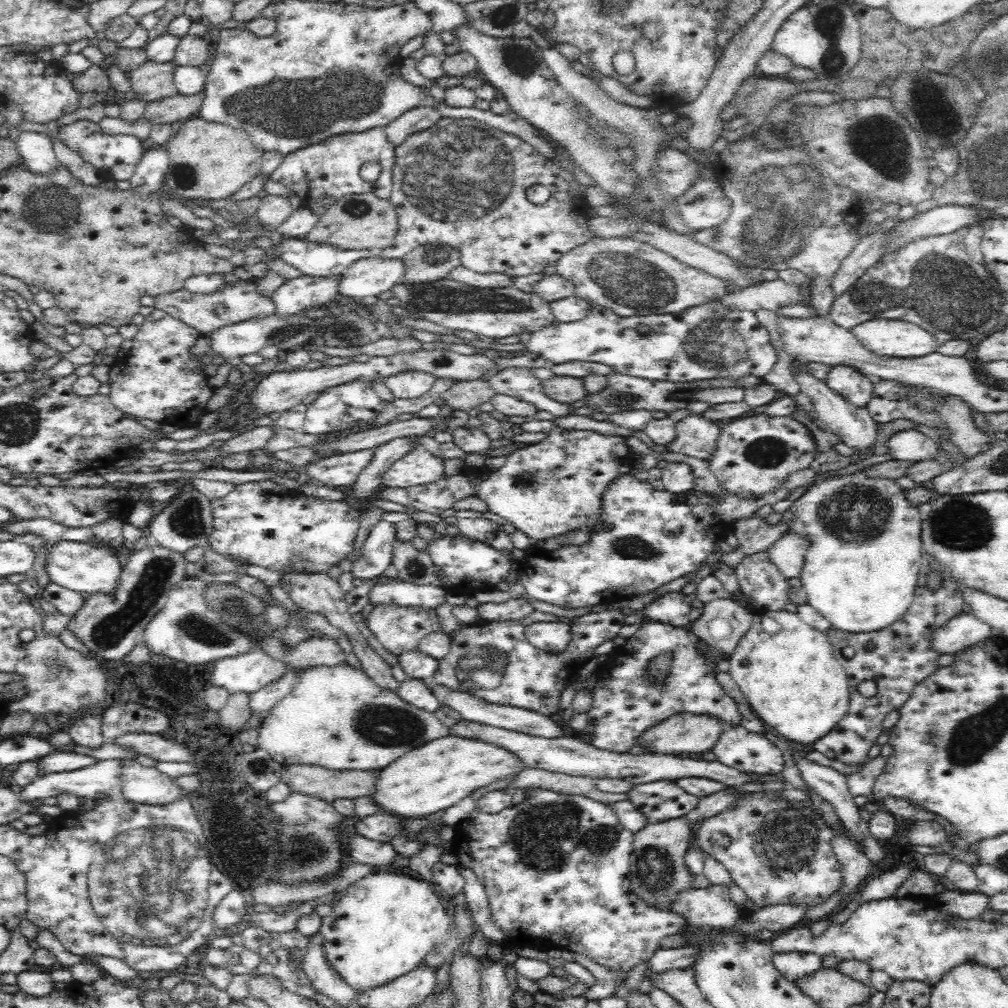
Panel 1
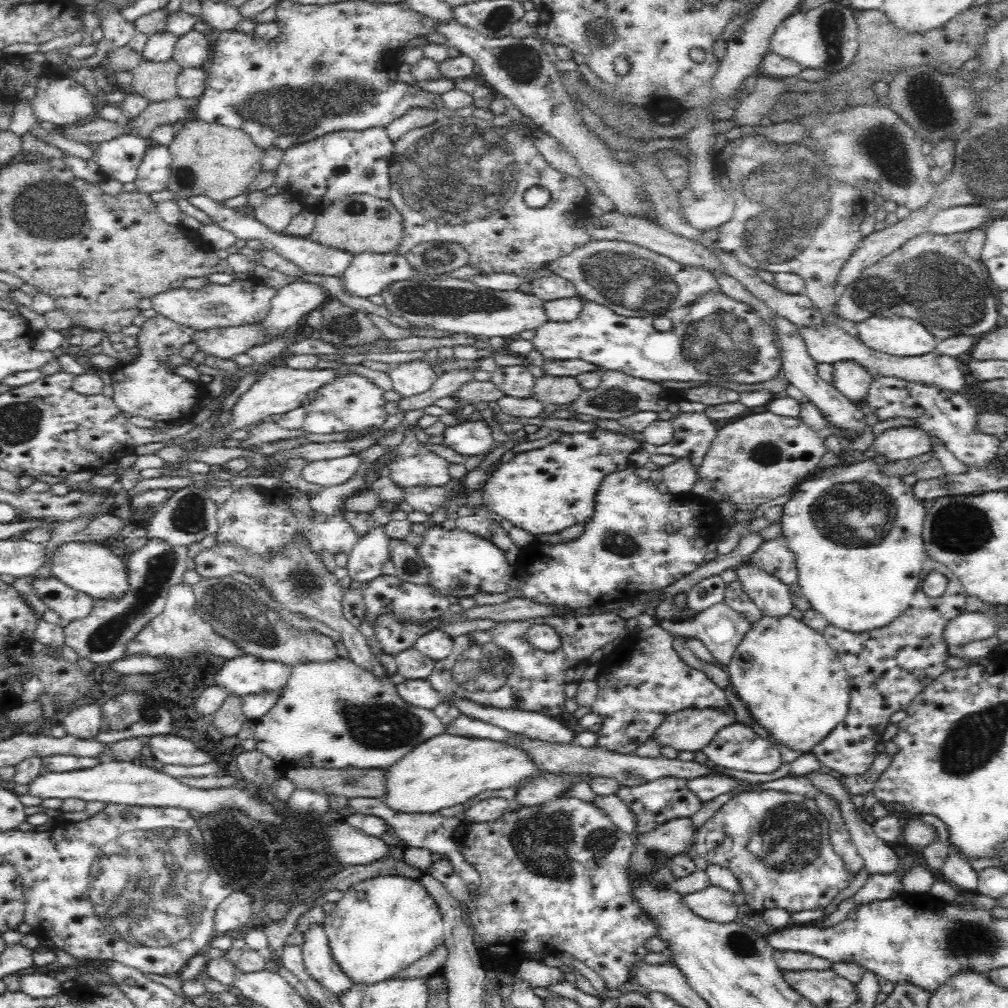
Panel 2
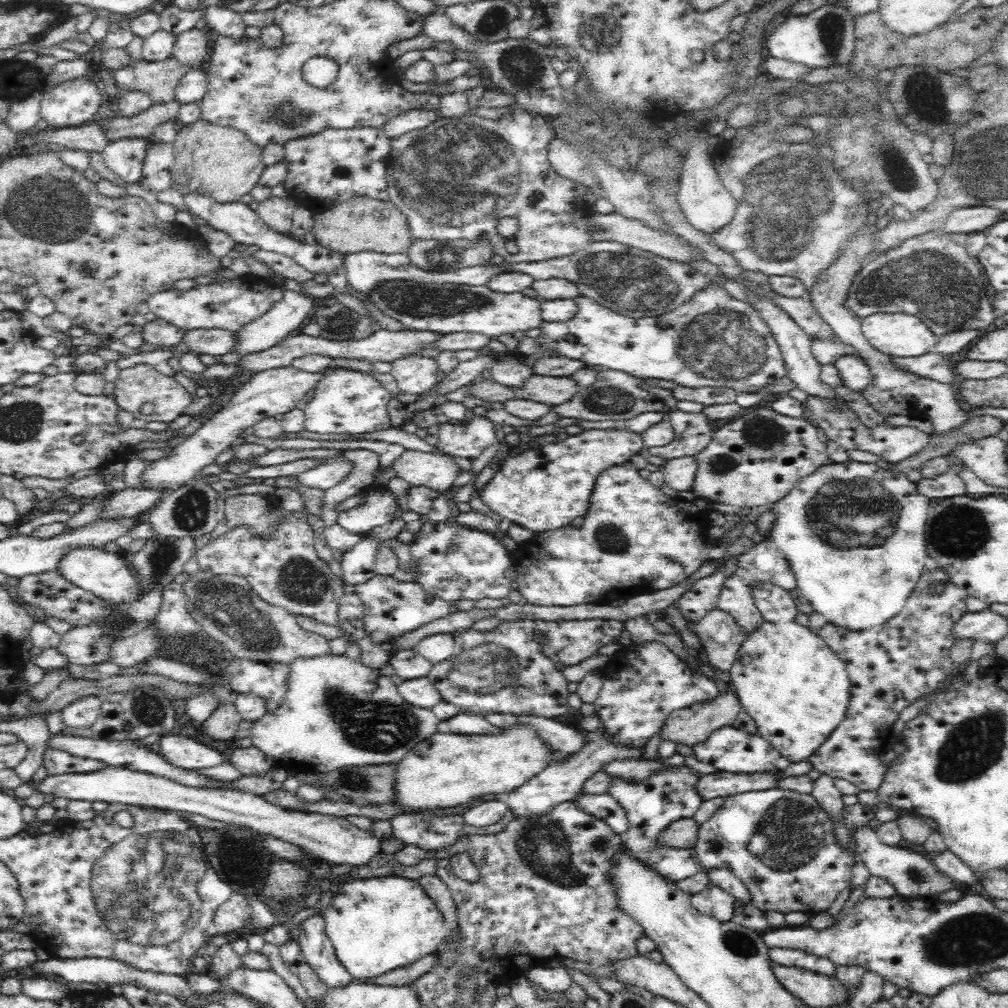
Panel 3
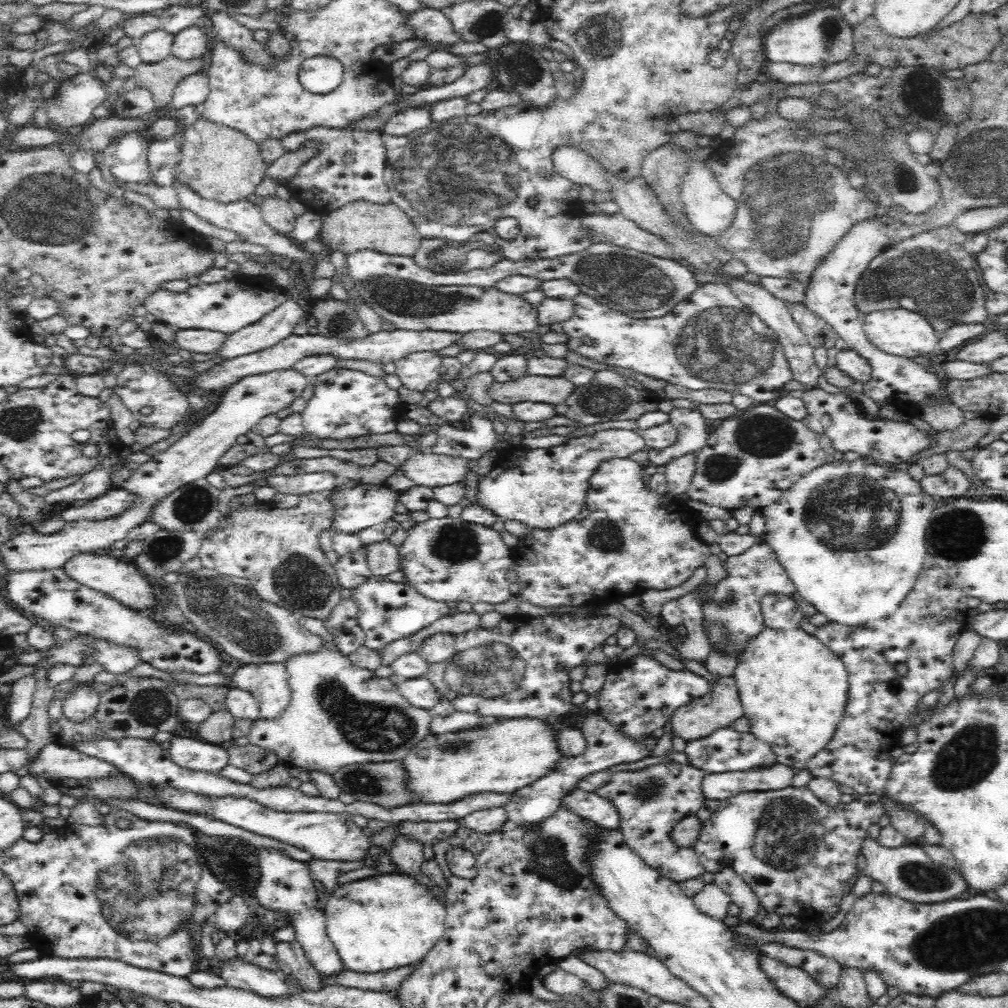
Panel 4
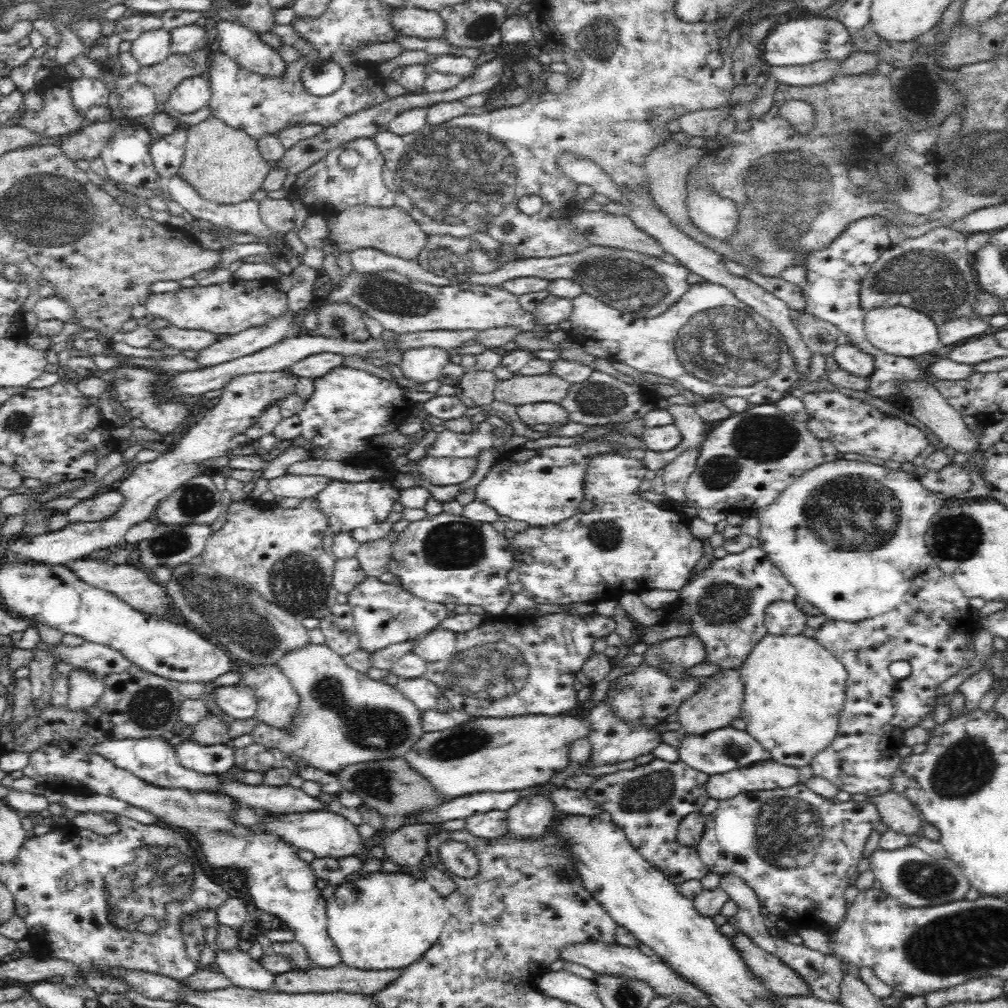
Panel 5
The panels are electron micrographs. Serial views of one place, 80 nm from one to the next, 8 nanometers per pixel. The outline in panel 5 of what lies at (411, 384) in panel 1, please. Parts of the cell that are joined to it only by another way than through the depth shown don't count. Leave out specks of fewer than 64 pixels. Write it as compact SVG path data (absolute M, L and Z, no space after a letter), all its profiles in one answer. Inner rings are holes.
M424 346L406 350L403 353L401 369L405 378L412 382L428 382L440 375L440 370L448 364L451 354L437 346Z

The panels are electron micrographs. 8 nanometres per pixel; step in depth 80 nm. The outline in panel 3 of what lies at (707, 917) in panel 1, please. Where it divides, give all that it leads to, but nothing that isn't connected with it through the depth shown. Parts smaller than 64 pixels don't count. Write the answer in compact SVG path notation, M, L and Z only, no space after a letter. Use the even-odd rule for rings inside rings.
M709 883L702 892L691 896L691 902L696 910L720 922L728 922L732 918L735 901L732 895L712 883Z

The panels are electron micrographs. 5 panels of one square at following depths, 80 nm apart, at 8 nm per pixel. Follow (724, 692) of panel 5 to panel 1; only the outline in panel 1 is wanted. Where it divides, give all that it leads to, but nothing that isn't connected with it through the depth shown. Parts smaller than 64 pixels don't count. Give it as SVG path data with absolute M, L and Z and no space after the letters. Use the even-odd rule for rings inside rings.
M680 712L670 715L652 728L649 728L646 734L638 740L641 747L646 747L657 754L670 754L676 756L687 756L689 753L703 753L710 751L722 730L727 727L721 718L714 718L709 713L690 714L689 712Z

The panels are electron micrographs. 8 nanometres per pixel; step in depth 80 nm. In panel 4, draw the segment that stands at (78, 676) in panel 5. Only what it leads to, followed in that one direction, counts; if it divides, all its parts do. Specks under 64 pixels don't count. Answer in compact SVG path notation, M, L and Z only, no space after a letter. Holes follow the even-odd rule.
M92 680L78 684L63 702L63 715L72 722L86 720L98 708L101 694L92 688L91 684Z

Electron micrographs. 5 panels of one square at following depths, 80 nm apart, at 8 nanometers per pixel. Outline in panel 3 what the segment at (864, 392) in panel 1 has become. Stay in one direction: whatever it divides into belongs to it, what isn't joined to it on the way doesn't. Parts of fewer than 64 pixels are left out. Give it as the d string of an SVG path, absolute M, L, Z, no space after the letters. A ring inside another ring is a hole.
M844 353L834 360L834 365L846 388L860 392L864 386L872 384L870 367L857 354Z

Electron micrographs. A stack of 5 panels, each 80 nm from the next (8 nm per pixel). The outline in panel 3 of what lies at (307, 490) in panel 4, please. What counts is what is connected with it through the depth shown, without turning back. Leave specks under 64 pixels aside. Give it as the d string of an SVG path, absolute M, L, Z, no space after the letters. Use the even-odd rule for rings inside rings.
M341 458L331 459L323 465L311 468L310 470L294 475L294 484L290 485L292 489L298 487L306 489L328 490L336 486L340 480L352 470L352 463Z

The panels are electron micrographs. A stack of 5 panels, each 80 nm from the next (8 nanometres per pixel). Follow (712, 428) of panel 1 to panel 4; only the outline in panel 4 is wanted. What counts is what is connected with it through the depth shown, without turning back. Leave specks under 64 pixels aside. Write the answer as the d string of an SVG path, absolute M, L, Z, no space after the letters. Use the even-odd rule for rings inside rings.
M674 407L668 414L669 423L676 428L679 435L677 441L668 449L646 451L647 464L655 467L668 464L671 460L685 454L697 453L706 444L709 435L706 432L706 419L695 408L687 410Z

